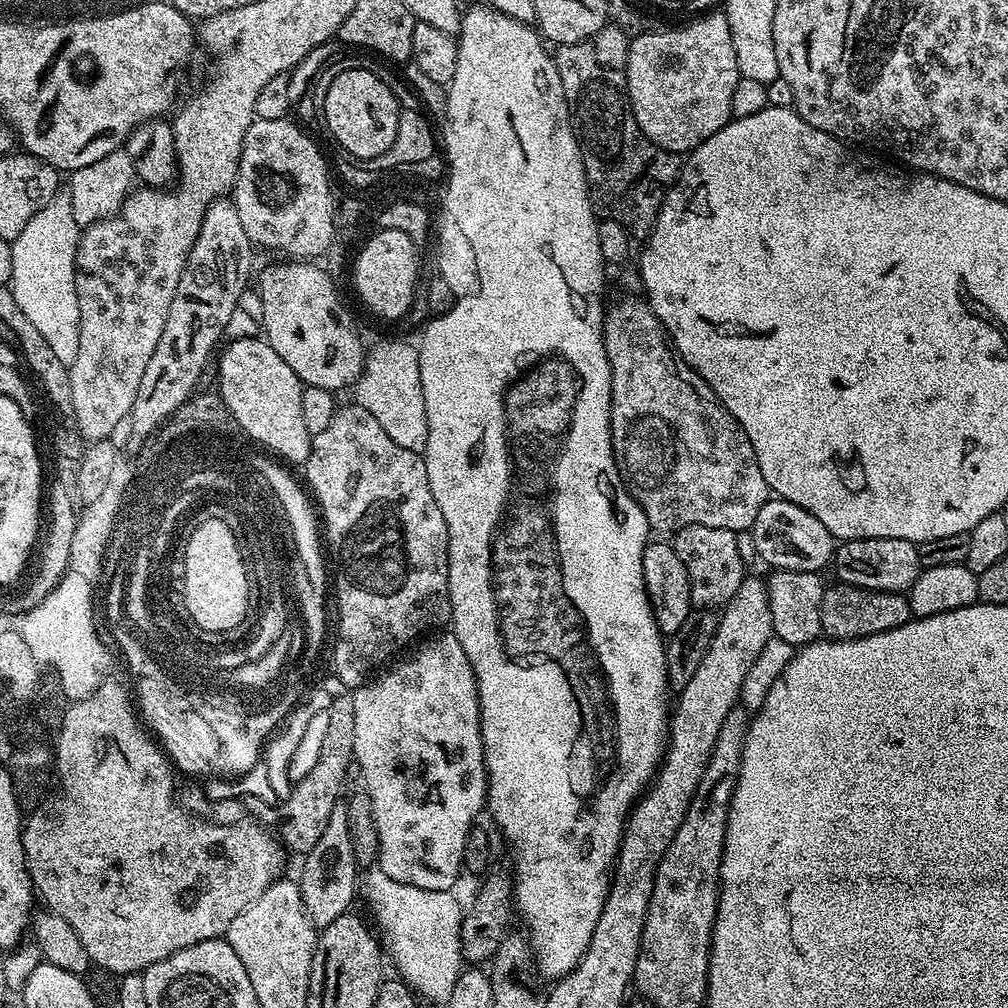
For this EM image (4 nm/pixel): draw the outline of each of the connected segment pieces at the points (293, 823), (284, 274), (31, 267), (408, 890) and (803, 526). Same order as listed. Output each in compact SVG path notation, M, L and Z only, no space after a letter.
M332 674L325 682L322 682L322 688L328 692L331 698L330 714L330 730L326 735L318 762L314 768L310 770L310 774L302 781L293 785L293 790L286 800L281 803L280 809L280 833L281 843L289 851L307 854L316 842L320 840L330 812L337 802L332 794L341 795L343 791L348 767L353 761L354 746L354 702L353 691L342 682L338 674Z
M292 258L288 264L272 264L260 276L260 312L264 315L264 332L268 344L278 350L278 358L298 374L305 386L322 386L336 392L360 379L364 371L366 347L356 333L356 324L346 305L336 293L336 284L319 268L319 263Z
M66 190L57 192L49 204L42 206L30 222L11 241L14 270L12 271L11 289L14 302L18 302L18 310L30 318L30 326L46 338L50 350L58 358L58 362L69 365L78 358L78 334L80 333L80 315L78 314L78 290L76 289L76 247L80 245L81 225L74 222L74 210L70 207L70 194Z
M372 866L372 868L366 869L365 872L364 872L364 869L363 869L363 872L362 872L362 896L363 896L363 892L364 892L364 900L365 900L366 903L368 903L368 908L369 908L370 911L372 911L373 918L376 919L376 924L377 925L375 924L375 927L378 929L378 932L379 932L378 927L380 927L380 932L381 933L379 932L379 935L382 937L383 943L386 945L387 955L390 957L390 960L391 960L390 955L392 955L392 960L393 960L394 963L396 963L397 970L400 971L400 972L397 972L398 976L399 976L399 979L403 980L404 983L407 984L408 987L411 988L413 992L416 993L417 997L420 997L420 998L424 999L424 996L425 996L425 998L428 999L428 1000L440 1000L440 1002L448 1001L448 999L450 998L450 994L452 994L452 991L454 990L455 983L458 982L458 978L459 978L459 976L461 974L461 971L462 971L462 957L461 957L461 954L460 954L460 922L461 922L461 919L462 919L462 904L461 904L461 908L460 908L459 902L456 901L454 897L452 897L453 893L451 891L439 892L438 890L422 890L418 886L406 886L406 884L404 882L394 882L394 878L390 878L388 875L386 875L386 873L383 872L381 870L381 868L379 868L379 866Z
M770 498L758 510L758 518L750 529L752 544L756 552L776 570L810 571L823 570L830 564L834 556L834 537L814 514L802 510L802 506L794 506L794 502L779 498Z

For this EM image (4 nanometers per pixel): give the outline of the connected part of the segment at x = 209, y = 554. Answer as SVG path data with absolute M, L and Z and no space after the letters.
M219 523L204 524L188 551L188 604L193 617L204 630L220 632L241 626L250 615L247 590L244 569L228 529Z

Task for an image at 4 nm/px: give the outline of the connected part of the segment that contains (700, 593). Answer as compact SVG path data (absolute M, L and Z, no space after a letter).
M695 524L694 526L686 526L682 530L678 530L671 537L670 543L672 547L676 549L678 558L682 558L682 566L686 566L686 574L690 574L690 590L692 591L693 605L699 606L704 610L712 610L716 608L714 607L715 604L724 606L727 605L730 598L734 598L734 594L738 590L738 586L742 586L742 582L744 581L744 577L746 575L746 569L744 569L744 556L742 553L740 553L740 540L741 537L737 535L737 533L726 530L725 528L715 528L714 526L698 526L697 524Z

